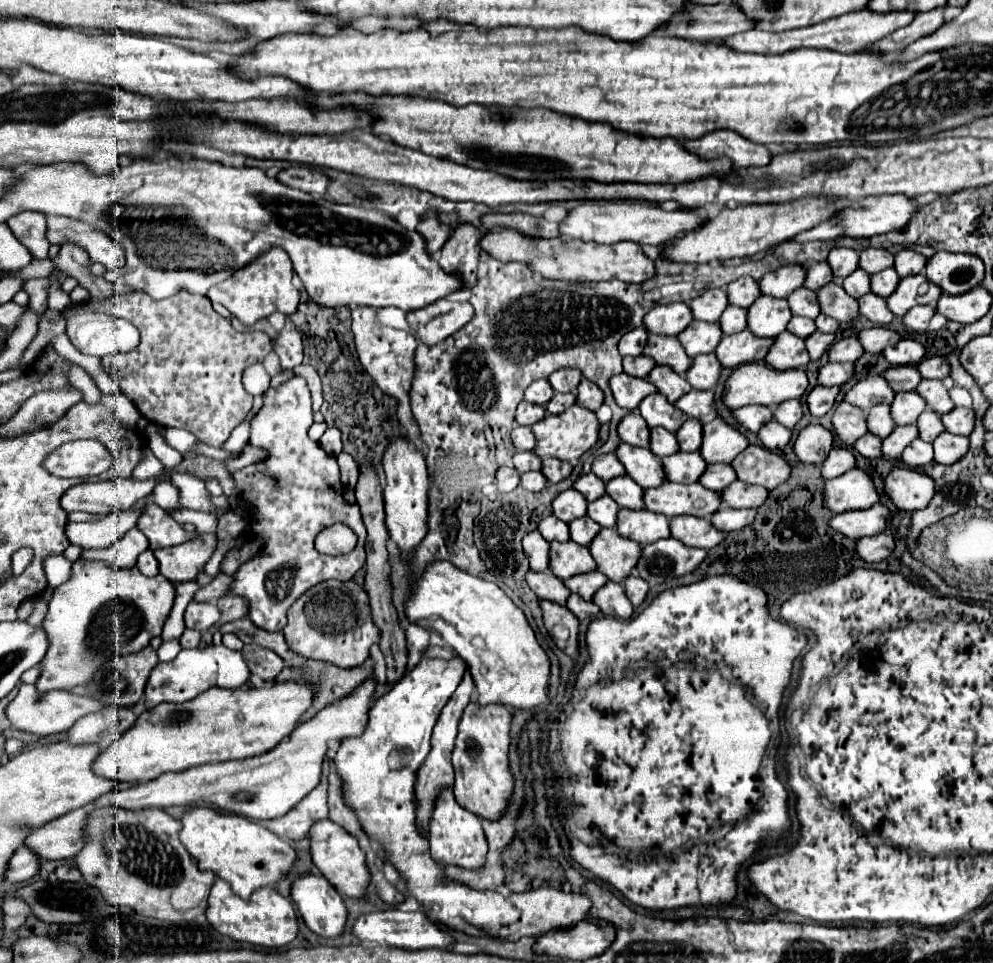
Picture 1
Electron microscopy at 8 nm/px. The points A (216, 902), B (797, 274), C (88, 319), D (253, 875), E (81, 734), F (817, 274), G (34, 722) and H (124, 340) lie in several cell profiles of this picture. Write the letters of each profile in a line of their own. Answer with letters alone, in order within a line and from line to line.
A
B
C H
D
E
F
G

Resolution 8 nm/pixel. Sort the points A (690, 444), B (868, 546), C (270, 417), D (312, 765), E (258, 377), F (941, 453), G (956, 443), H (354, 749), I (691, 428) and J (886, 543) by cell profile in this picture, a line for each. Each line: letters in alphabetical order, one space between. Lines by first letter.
A I
B J
C
D
E
F G
H

